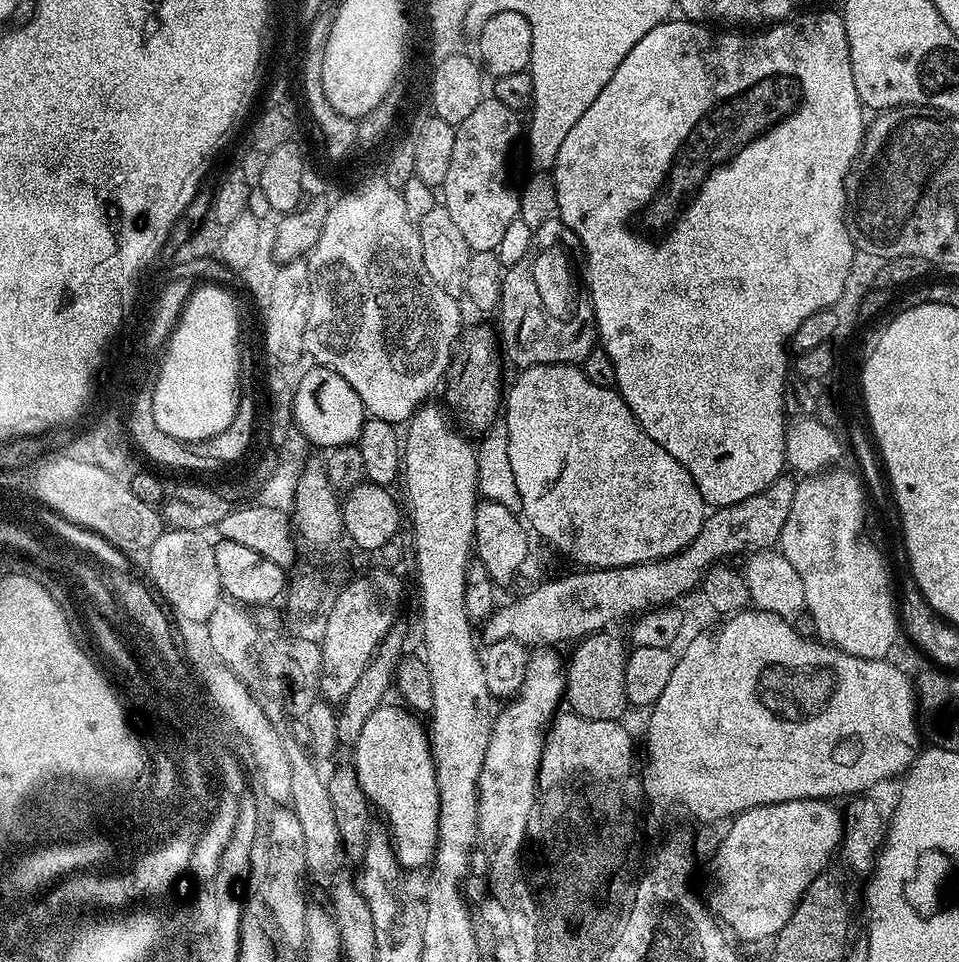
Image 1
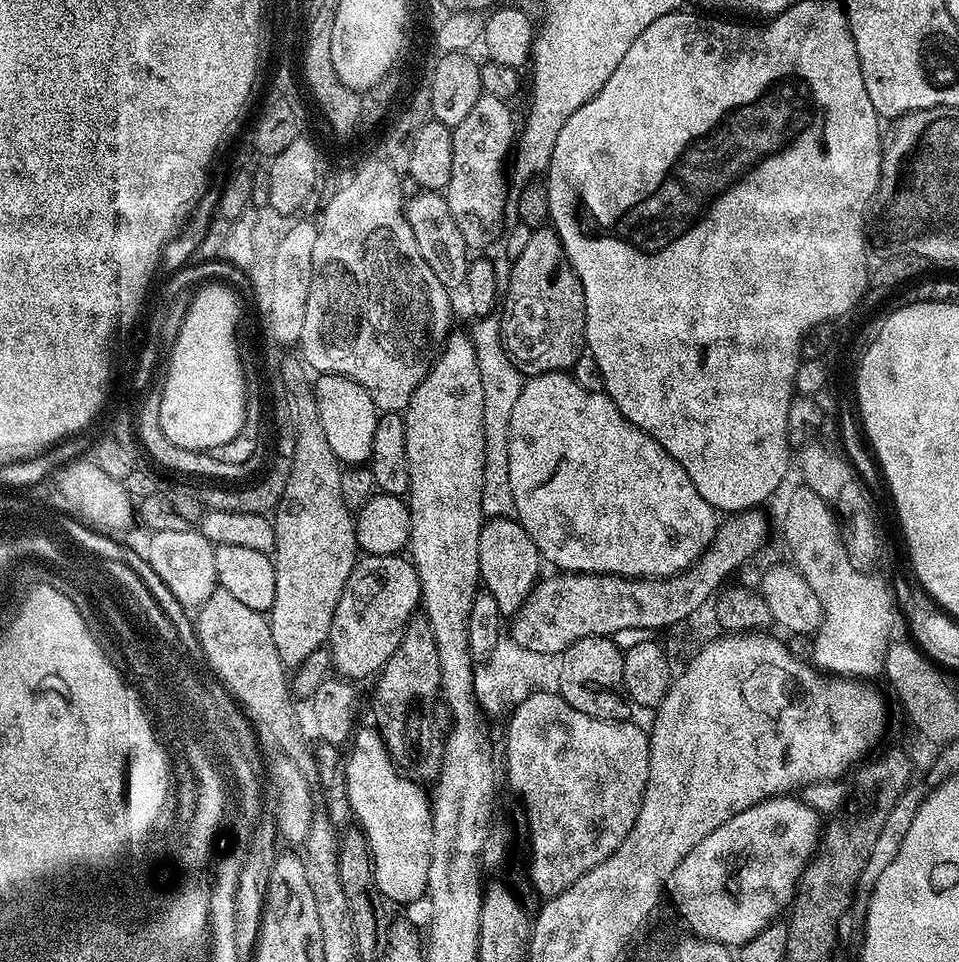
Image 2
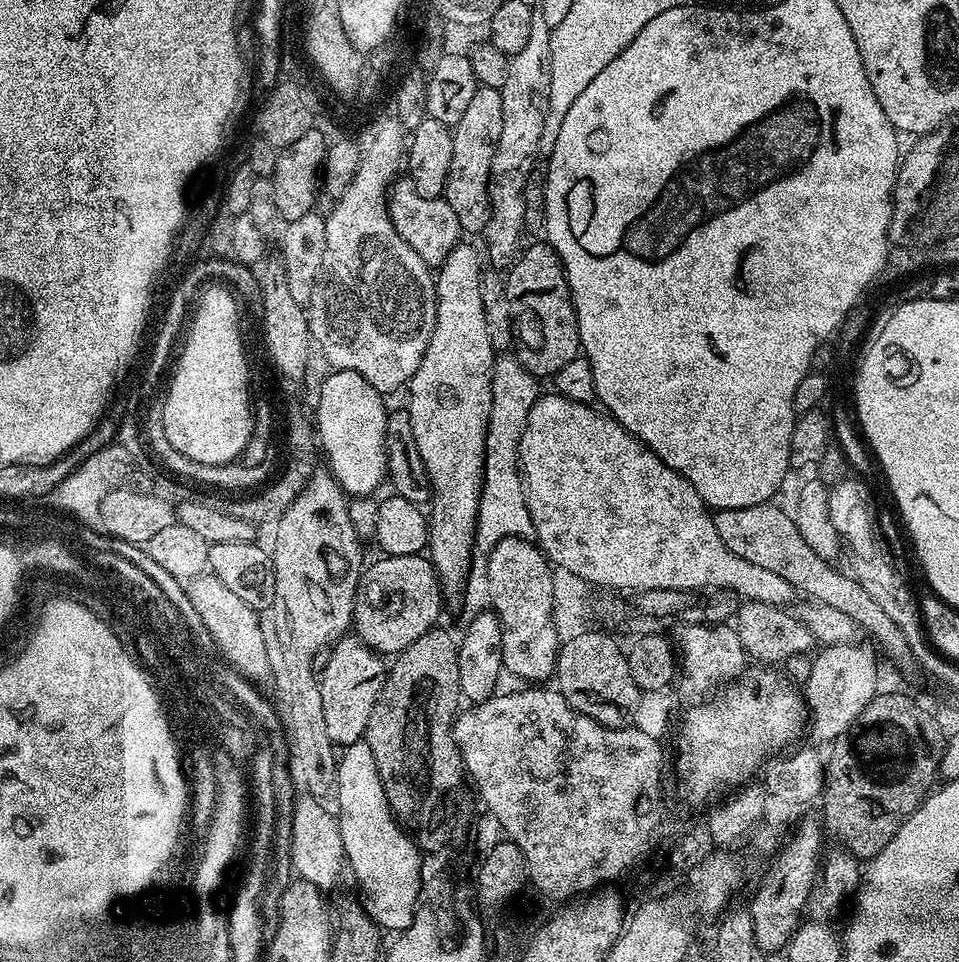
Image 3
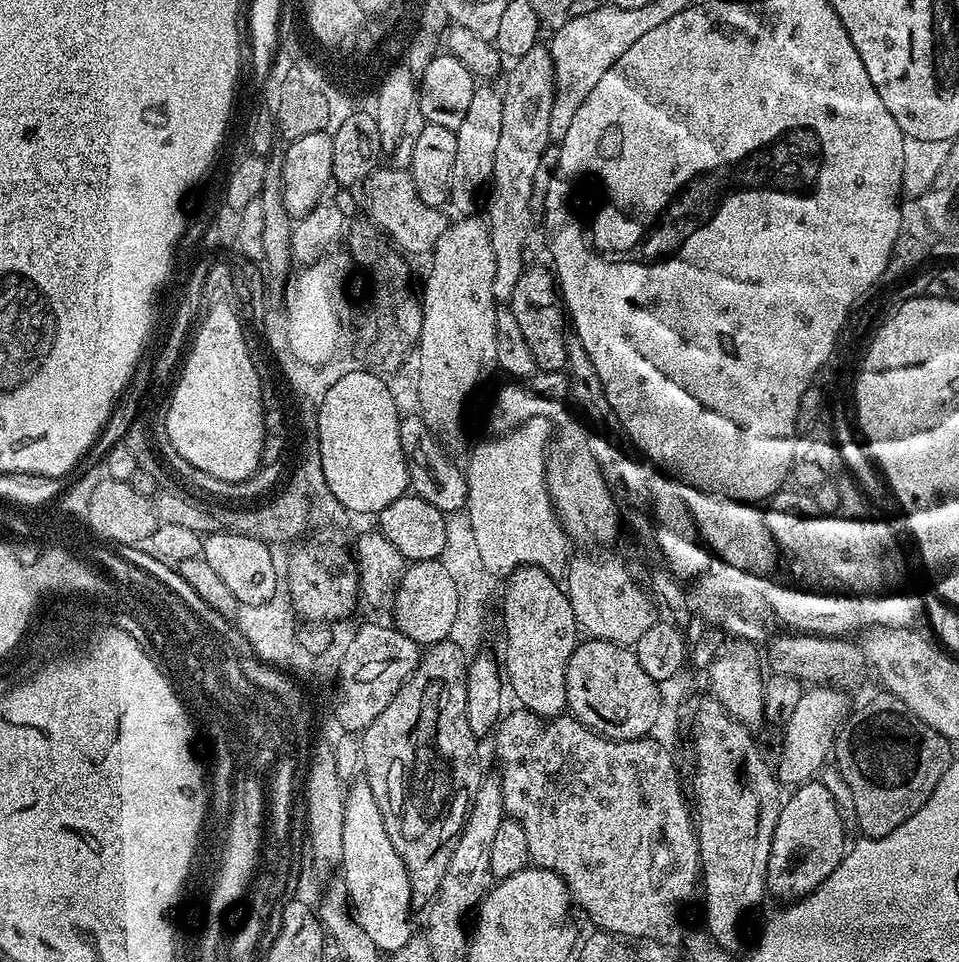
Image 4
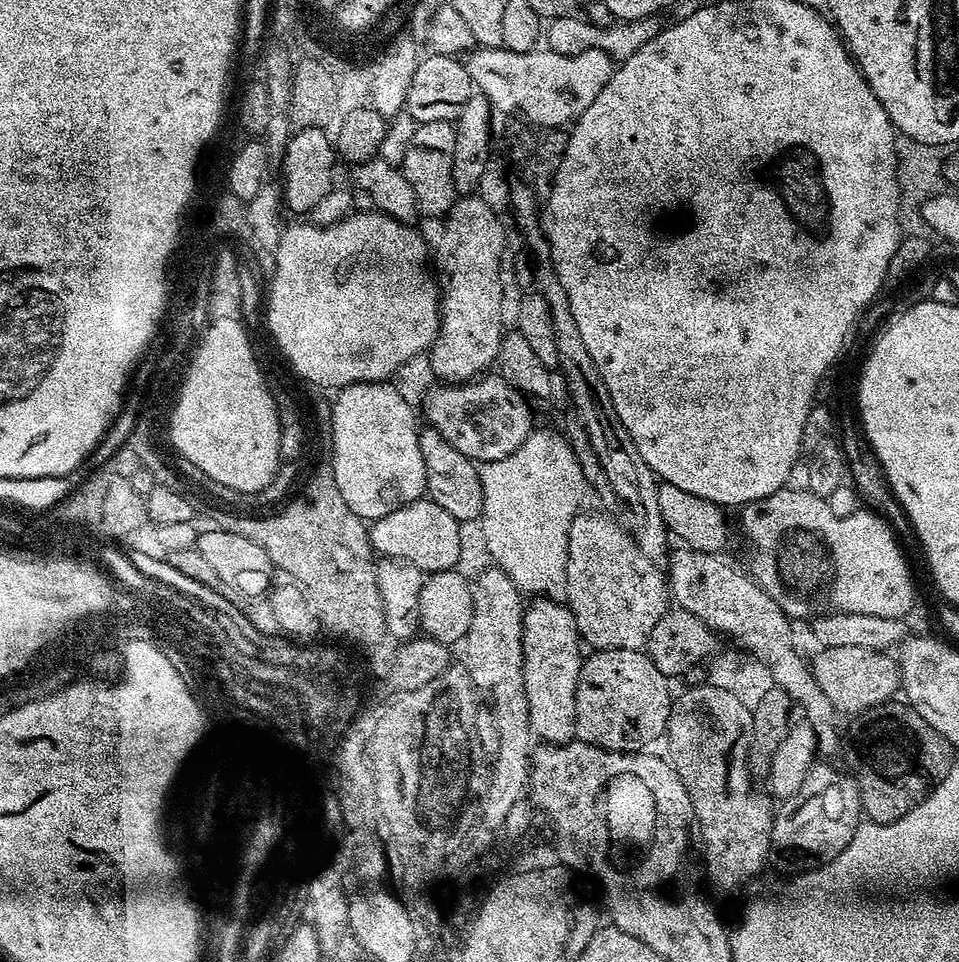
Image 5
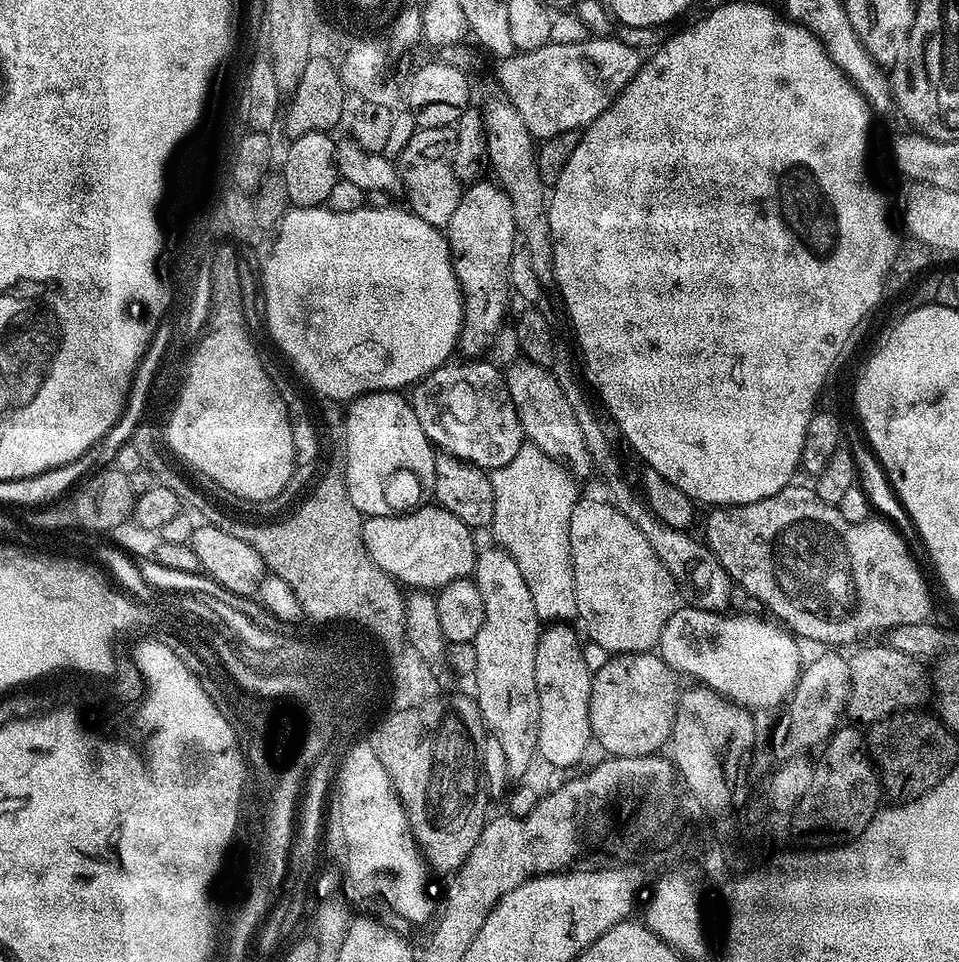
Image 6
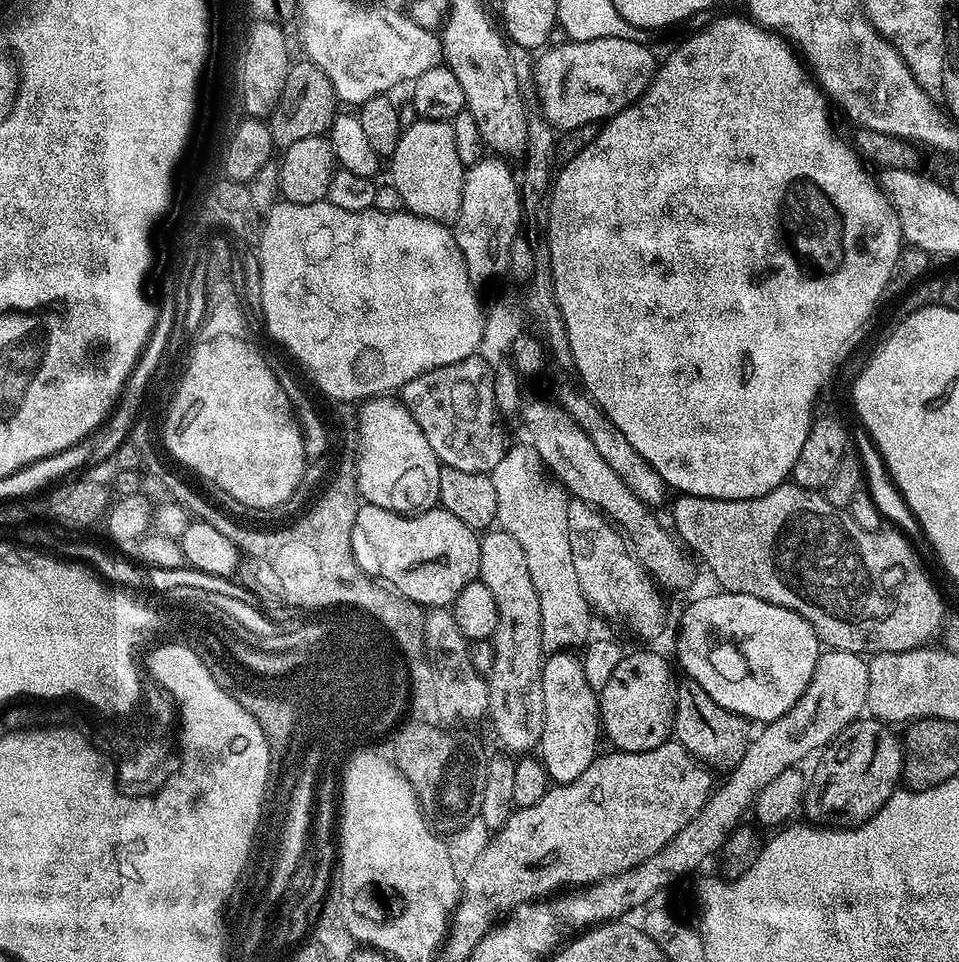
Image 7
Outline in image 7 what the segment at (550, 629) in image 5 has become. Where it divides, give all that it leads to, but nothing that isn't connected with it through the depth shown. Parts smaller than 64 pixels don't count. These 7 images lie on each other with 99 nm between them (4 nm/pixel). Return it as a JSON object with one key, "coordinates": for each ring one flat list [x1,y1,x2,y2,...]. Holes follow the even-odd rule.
{"coordinates":[[569,651,549,655,542,670,542,698,546,702,546,718,538,745,538,758,548,771,549,781,569,784,594,762,596,743,602,740,598,693,586,682,581,657]]}

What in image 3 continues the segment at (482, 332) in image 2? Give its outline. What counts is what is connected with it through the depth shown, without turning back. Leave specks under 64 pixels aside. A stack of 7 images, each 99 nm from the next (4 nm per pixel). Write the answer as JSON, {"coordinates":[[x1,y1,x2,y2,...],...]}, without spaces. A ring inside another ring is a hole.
{"coordinates":[[500,354,492,362,492,401,484,455,484,485,476,515,475,547,487,554,502,538,533,535,530,510,524,497,524,478,520,470,520,439,526,418,541,395,537,377,520,365,512,354]]}

